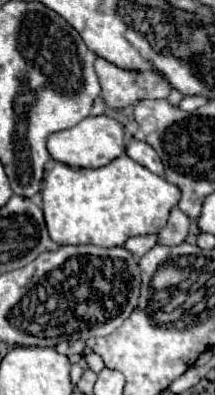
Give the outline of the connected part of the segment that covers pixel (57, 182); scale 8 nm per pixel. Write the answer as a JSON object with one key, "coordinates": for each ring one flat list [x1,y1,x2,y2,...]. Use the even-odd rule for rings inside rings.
{"coordinates":[[128,155,116,157,112,163,98,169,72,169,70,165,48,161,42,187,42,211,46,217,50,239,58,245,84,245,92,243,98,247,116,247,124,245,128,237,160,233,168,221,170,207,180,201,180,189,168,183,164,177,150,173,146,167,132,161]]}

